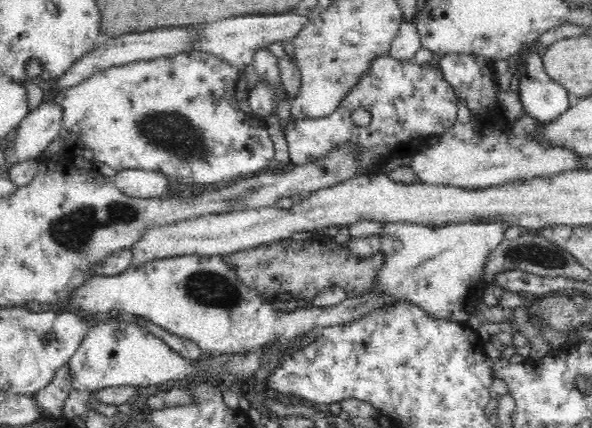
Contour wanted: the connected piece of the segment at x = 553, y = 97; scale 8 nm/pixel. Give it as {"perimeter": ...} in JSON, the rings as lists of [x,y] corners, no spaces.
{"perimeter":[[[536,47],[522,60],[526,67],[525,73],[520,75],[518,96],[524,113],[543,123],[557,119],[569,109],[572,97],[560,83],[549,77]]]}

